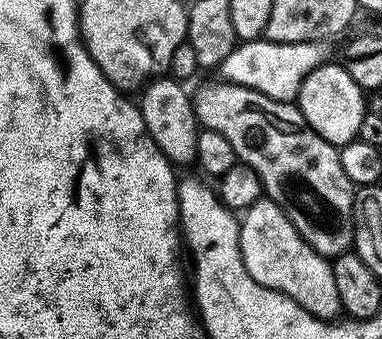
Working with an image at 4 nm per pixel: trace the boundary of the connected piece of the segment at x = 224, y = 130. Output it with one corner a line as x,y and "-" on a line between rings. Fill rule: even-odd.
215,81
192,94
199,125
230,140
237,159
258,172
266,197
286,212
314,252
329,260
349,253
356,240
356,190
342,169
339,149
310,128
299,105
270,100
254,88

